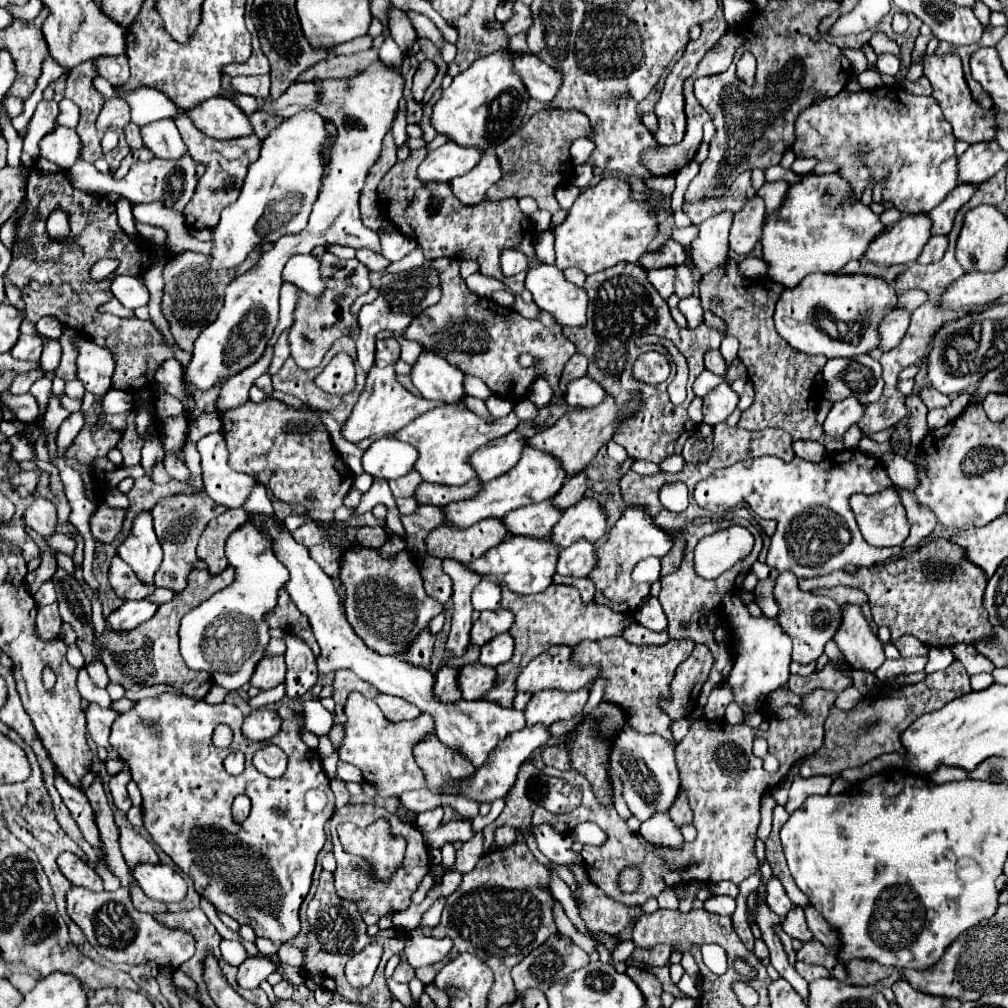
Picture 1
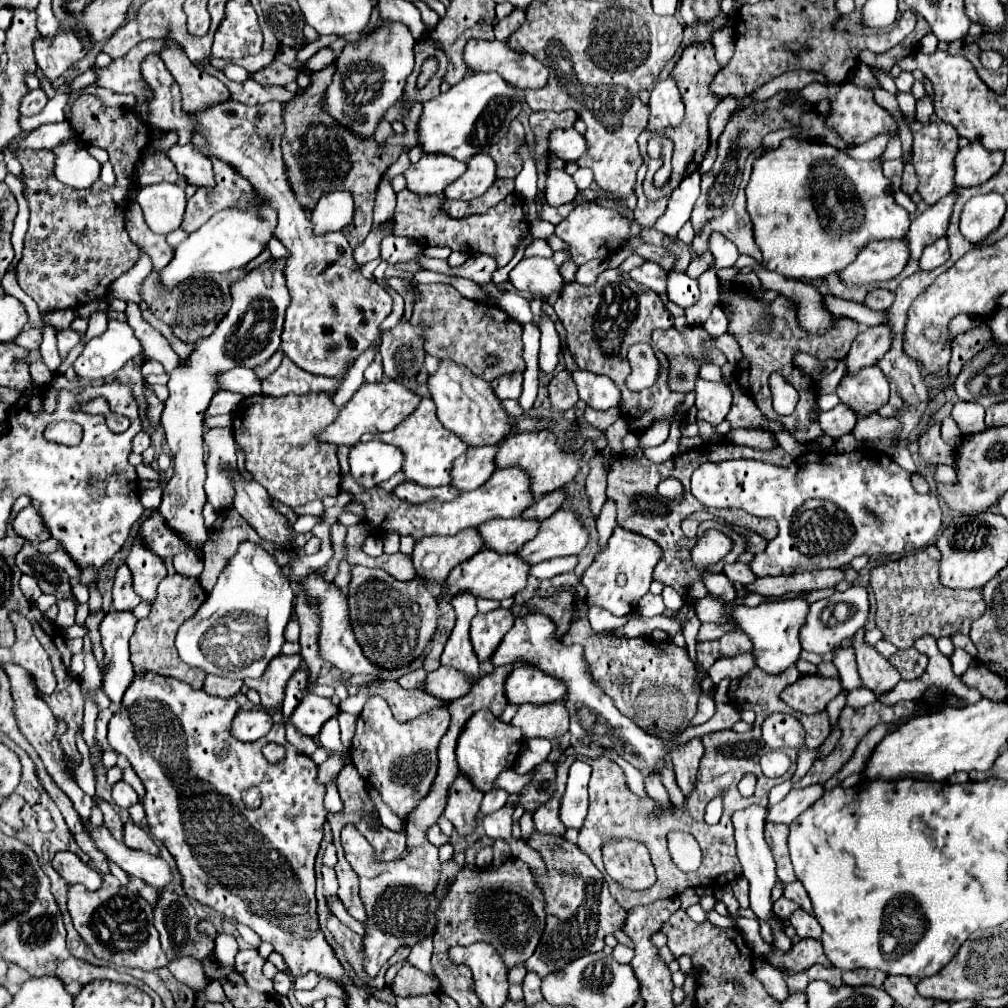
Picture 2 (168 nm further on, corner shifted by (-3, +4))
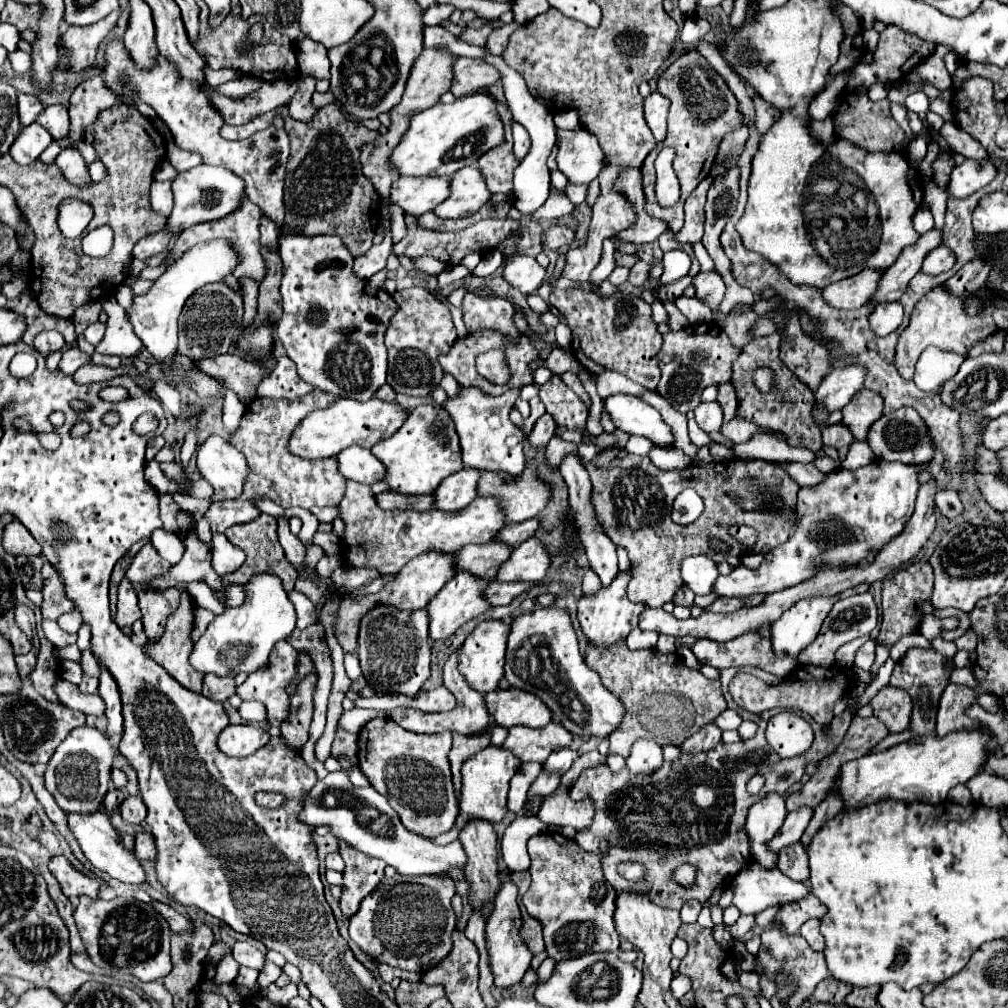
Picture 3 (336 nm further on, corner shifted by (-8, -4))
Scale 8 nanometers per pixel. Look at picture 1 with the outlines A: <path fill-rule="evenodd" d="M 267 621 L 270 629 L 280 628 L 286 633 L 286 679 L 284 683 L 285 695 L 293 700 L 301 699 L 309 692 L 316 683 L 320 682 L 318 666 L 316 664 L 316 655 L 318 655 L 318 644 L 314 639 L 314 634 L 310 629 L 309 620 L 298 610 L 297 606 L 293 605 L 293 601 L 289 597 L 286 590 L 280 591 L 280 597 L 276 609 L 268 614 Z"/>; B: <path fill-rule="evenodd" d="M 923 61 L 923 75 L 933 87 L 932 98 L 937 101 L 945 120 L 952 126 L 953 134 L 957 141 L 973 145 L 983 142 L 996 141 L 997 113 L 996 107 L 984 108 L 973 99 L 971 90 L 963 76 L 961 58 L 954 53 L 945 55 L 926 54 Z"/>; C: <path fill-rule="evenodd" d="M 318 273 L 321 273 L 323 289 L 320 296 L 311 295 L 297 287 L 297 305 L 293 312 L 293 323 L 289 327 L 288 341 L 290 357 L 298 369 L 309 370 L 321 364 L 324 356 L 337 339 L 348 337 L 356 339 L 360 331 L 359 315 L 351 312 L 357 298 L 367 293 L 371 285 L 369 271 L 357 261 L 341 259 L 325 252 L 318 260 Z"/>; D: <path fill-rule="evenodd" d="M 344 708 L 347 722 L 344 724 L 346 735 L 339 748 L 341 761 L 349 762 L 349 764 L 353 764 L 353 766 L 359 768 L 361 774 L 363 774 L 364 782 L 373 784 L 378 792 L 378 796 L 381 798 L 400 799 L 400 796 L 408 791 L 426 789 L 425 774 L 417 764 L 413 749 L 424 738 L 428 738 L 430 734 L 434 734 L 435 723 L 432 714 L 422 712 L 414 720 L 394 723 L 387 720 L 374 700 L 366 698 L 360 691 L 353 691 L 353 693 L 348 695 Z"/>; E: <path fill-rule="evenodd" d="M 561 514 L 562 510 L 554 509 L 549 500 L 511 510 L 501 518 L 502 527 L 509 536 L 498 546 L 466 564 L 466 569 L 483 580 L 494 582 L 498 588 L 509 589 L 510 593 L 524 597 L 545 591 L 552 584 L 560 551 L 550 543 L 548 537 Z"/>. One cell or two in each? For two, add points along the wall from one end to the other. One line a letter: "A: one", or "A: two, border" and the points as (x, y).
A: two, border (286, 633), (297, 636), (316, 654)
B: one
C: one
D: one
E: two, border (509, 536), (527, 536), (538, 540), (547, 539)

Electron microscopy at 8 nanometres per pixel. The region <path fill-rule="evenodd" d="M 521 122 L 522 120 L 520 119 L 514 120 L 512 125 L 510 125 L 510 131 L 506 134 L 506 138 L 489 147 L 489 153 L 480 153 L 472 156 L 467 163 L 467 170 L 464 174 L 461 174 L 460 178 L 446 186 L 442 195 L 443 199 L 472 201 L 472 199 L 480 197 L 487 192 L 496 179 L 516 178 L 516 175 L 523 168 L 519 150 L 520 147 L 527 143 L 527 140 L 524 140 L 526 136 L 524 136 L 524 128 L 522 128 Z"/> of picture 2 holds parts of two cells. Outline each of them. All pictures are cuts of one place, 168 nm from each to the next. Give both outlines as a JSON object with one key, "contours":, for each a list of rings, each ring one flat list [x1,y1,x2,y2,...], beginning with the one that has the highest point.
{"contours":[[[520,119,514,120,506,138,489,147,489,154,492,156,493,162,496,162,497,179,516,178,523,168,519,150,527,143,527,140,524,140,526,136,524,136,521,122]],[[489,153,472,156,467,163,467,170,460,178,446,186,443,199,472,201,482,196,497,179,497,166]]]}

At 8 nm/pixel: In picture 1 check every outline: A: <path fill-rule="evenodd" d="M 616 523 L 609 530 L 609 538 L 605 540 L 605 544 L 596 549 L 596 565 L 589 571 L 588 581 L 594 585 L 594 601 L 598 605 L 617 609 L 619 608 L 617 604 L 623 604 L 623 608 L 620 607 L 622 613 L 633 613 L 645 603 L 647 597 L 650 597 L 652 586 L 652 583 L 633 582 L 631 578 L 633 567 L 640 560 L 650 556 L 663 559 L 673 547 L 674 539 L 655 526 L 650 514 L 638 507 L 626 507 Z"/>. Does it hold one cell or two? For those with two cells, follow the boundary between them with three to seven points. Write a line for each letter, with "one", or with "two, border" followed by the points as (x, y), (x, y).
A: one

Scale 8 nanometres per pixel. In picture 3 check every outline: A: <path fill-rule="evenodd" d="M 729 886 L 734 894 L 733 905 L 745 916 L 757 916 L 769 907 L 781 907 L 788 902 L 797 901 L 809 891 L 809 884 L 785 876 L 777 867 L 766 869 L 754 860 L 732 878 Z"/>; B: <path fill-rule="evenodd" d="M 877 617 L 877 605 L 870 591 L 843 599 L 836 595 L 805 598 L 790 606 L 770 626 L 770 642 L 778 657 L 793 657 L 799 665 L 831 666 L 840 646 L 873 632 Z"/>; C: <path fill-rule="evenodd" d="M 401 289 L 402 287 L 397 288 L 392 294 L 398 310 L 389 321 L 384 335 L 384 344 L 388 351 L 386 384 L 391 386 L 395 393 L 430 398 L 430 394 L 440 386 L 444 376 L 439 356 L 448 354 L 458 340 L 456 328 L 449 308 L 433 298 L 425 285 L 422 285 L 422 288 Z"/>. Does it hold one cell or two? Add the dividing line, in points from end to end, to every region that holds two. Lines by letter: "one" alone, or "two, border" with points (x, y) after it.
A: one
B: two, border (840, 599), (829, 610), (822, 621), (816, 638), (796, 658)
C: one

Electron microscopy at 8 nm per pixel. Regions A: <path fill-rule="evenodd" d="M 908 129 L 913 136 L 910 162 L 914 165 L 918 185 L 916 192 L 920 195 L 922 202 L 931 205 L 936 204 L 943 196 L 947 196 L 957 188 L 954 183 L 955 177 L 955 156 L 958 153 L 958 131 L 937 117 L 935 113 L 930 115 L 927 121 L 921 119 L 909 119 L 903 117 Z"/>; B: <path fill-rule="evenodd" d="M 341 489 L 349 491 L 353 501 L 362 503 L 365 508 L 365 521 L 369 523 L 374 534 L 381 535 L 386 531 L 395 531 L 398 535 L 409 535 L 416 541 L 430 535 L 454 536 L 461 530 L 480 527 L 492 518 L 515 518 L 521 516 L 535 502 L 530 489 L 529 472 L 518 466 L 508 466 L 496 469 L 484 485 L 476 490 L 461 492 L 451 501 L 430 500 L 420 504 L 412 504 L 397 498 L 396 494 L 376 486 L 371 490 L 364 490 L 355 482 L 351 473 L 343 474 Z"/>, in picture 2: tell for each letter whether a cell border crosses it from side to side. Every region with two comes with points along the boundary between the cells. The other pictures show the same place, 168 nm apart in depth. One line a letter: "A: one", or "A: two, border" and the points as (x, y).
A: one
B: one

